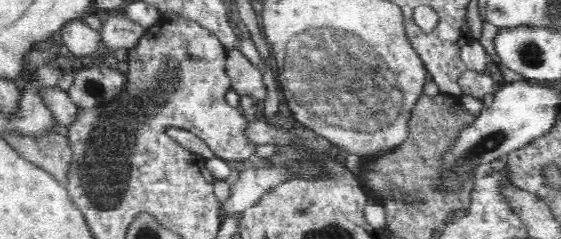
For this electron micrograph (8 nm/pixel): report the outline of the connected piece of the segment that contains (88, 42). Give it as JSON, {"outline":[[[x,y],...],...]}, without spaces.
{"outline":[[[75,20],[68,23],[61,31],[60,37],[63,45],[66,45],[78,58],[96,55],[98,43],[102,40],[100,30],[90,28],[84,20]]]}

